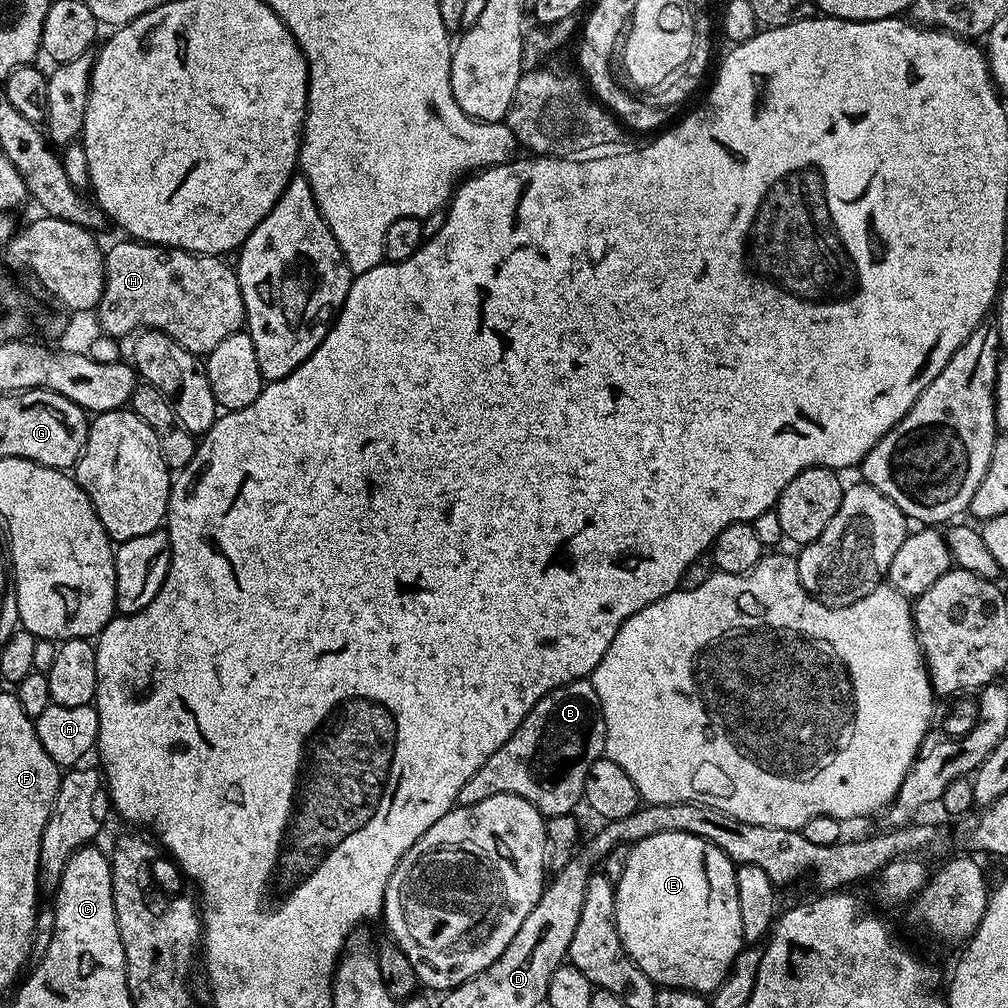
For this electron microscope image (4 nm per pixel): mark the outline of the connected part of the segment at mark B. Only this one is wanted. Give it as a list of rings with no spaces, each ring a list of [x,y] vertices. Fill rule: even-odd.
[[[591,679],[575,680],[569,684],[563,684],[561,688],[555,688],[536,703],[526,714],[526,718],[510,734],[510,738],[458,790],[456,804],[459,807],[474,806],[494,794],[514,794],[518,798],[526,798],[547,818],[550,816],[567,816],[575,813],[576,803],[579,805],[584,799],[584,787],[586,786],[586,774],[590,774],[590,766],[594,766],[596,760],[604,756],[604,715],[600,709],[600,699],[594,690]]]

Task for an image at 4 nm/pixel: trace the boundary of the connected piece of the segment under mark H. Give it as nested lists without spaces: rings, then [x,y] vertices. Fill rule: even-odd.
[[[131,238],[120,239],[124,240],[118,241],[112,249],[109,247],[104,257],[104,289],[102,290],[100,304],[94,310],[94,316],[100,319],[99,331],[103,335],[124,338],[128,335],[128,337],[131,337],[133,333],[140,329],[156,328],[159,332],[165,332],[170,338],[174,338],[186,350],[197,354],[207,354],[214,350],[214,346],[218,346],[218,342],[222,342],[222,338],[239,332],[245,327],[242,290],[236,277],[236,269],[231,263],[223,264],[223,259],[220,256],[200,256],[197,252],[187,252],[181,248],[166,248],[159,244],[145,244]]]

